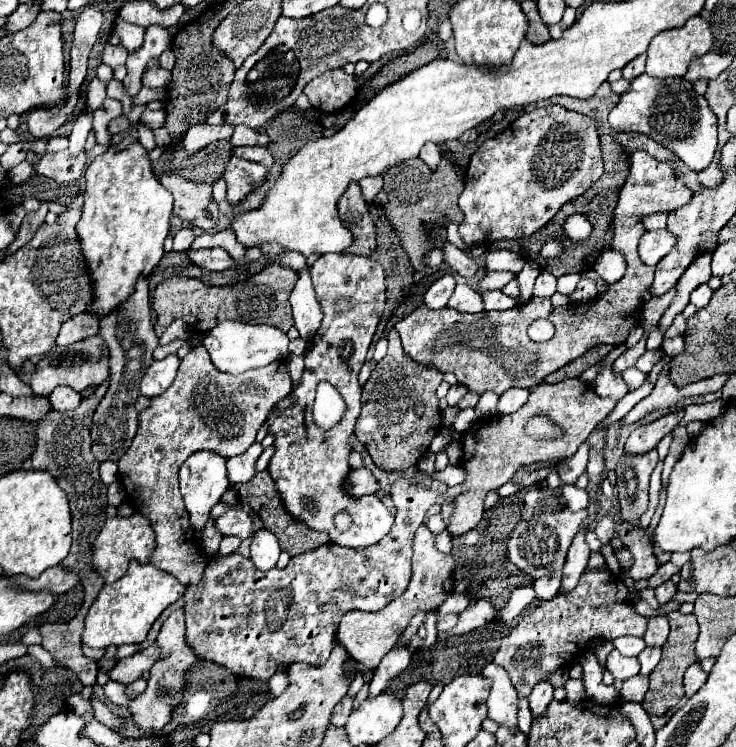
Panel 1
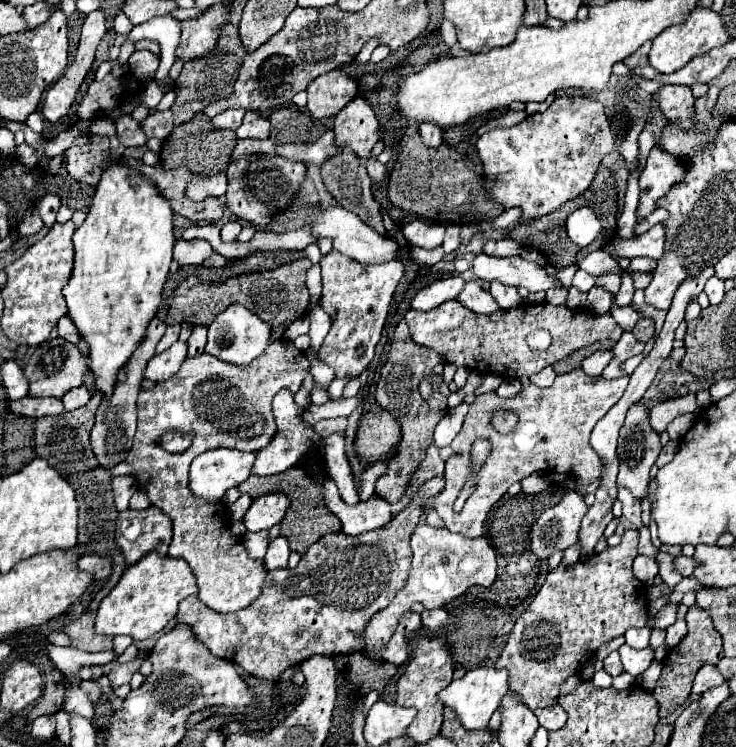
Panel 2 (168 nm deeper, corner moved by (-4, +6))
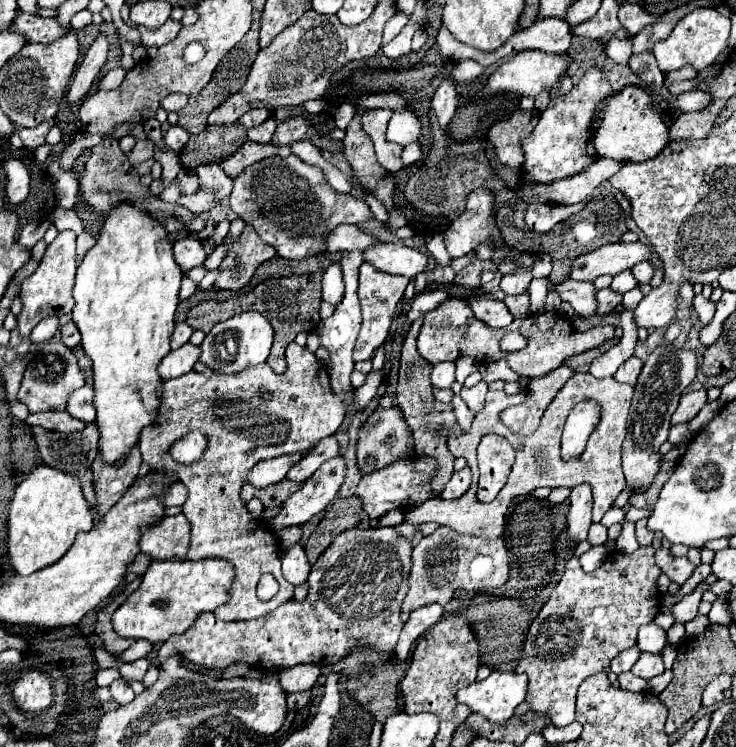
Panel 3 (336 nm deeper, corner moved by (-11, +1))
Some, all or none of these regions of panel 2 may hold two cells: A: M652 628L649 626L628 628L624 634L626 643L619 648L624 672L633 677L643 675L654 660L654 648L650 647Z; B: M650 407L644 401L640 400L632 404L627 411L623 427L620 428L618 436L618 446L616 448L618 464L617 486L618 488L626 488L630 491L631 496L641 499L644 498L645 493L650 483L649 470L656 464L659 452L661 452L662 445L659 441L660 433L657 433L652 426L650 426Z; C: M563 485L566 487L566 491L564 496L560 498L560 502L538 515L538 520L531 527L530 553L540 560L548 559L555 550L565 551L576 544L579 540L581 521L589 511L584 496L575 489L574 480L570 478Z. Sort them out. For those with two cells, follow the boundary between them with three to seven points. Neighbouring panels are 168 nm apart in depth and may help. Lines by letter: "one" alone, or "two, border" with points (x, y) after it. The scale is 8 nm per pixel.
A: two, border (626, 643), (635, 648), (649, 646)
B: one
C: one

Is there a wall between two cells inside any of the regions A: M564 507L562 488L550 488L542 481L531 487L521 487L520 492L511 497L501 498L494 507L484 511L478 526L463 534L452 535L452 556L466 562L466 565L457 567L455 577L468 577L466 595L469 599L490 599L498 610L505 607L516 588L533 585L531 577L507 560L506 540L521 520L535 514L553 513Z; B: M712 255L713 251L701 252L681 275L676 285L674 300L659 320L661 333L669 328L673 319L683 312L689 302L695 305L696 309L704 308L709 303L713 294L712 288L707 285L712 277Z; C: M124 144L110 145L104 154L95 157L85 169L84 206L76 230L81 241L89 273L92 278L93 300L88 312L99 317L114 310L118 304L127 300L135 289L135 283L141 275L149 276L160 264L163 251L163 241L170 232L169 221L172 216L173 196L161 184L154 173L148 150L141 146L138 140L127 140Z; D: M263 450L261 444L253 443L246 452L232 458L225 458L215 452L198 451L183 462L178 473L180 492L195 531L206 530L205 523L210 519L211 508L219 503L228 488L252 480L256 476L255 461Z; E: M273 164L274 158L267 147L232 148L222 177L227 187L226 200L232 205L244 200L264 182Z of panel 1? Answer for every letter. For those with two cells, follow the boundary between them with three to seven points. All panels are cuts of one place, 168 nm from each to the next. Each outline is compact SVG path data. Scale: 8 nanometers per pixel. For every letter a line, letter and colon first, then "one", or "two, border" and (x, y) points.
A: one
B: two, border (706, 283), (701, 283), (689, 294), (690, 301)
C: one
D: two, border (228, 458), (225, 461), (225, 466), (227, 478), (231, 485)
E: two, border (232, 155), (257, 161), (267, 169)

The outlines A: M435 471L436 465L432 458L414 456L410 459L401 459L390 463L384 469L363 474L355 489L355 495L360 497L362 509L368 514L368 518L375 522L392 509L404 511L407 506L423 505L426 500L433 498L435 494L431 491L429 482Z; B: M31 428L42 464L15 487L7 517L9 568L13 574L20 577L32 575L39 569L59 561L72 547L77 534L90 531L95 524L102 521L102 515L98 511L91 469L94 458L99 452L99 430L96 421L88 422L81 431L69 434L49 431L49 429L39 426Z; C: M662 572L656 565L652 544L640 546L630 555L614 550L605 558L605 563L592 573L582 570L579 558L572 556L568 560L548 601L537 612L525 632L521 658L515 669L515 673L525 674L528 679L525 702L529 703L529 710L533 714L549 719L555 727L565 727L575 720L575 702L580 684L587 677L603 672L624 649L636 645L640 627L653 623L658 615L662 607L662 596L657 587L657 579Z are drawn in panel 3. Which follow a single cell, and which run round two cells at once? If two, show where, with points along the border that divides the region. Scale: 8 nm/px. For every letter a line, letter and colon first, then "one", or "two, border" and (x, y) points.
A: one
B: two, border (42, 463), (67, 472), (79, 481), (81, 491), (90, 509), (92, 520), (95, 523)
C: one

